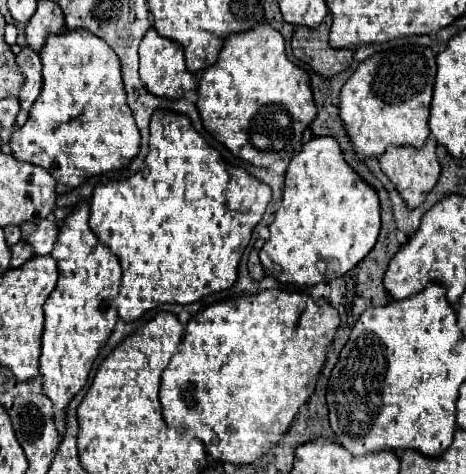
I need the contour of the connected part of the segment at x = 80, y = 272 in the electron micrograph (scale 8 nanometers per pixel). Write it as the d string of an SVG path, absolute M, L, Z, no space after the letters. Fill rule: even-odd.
M87 201L79 203L61 223L51 257L57 261L59 281L45 301L45 331L39 365L45 395L49 395L49 399L53 401L57 429L63 435L65 407L71 397L87 383L87 375L97 357L97 351L109 339L115 327L115 297L119 293L121 265L119 257L113 251L105 249L105 245L91 231Z

